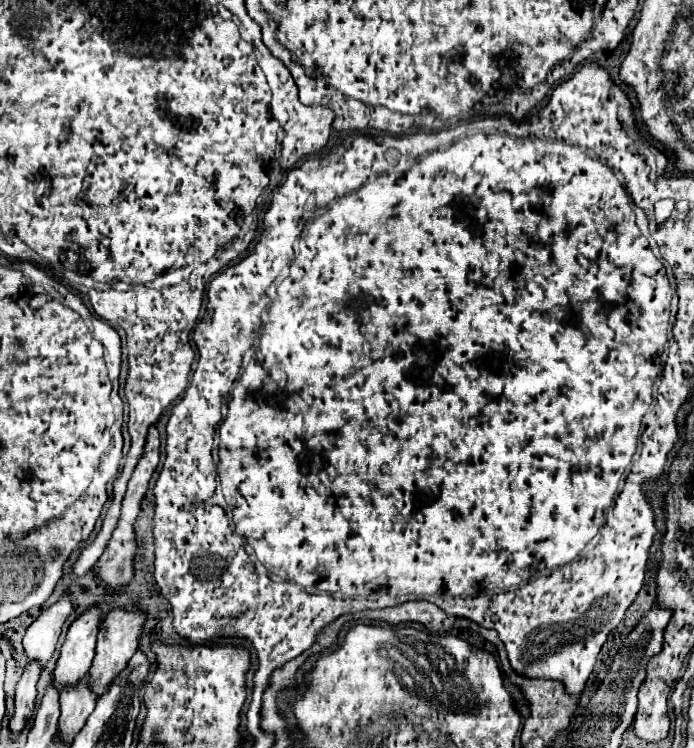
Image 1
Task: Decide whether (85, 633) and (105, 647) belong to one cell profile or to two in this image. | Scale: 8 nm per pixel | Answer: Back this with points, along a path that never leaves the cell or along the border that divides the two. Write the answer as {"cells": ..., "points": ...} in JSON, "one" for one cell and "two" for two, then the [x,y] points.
{"cells":"two","points":[[86,681],[87,675],[89,675],[89,669],[91,668],[95,656],[97,635],[99,632],[101,621]]}

